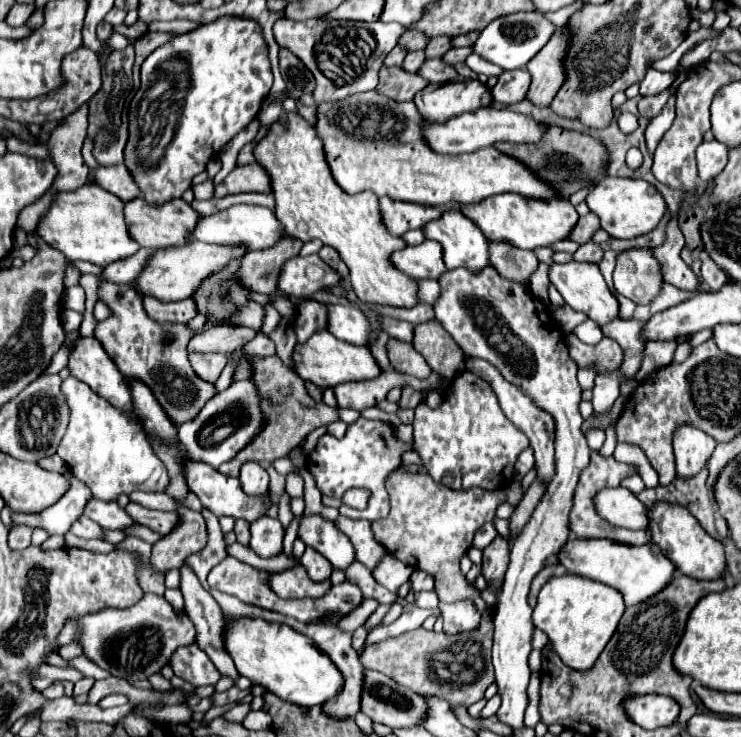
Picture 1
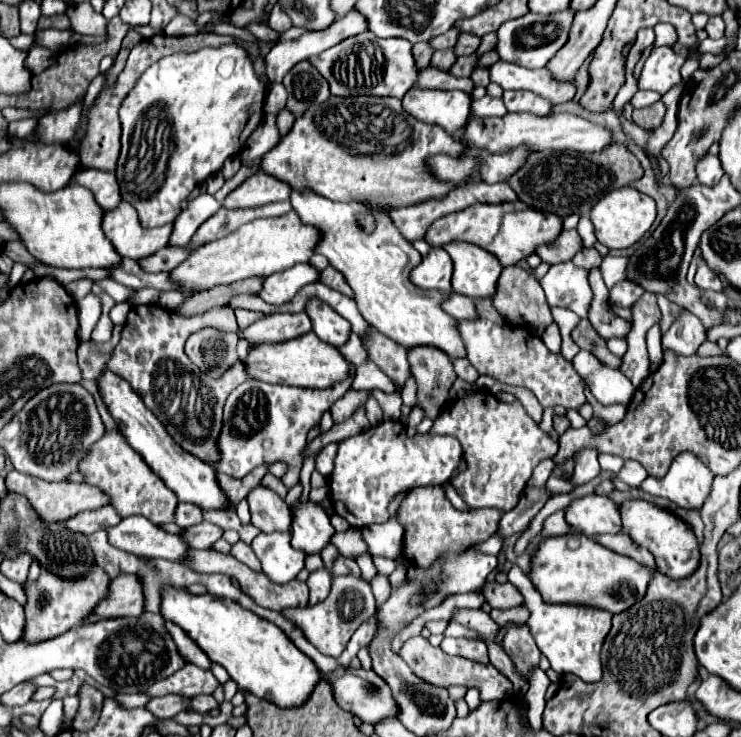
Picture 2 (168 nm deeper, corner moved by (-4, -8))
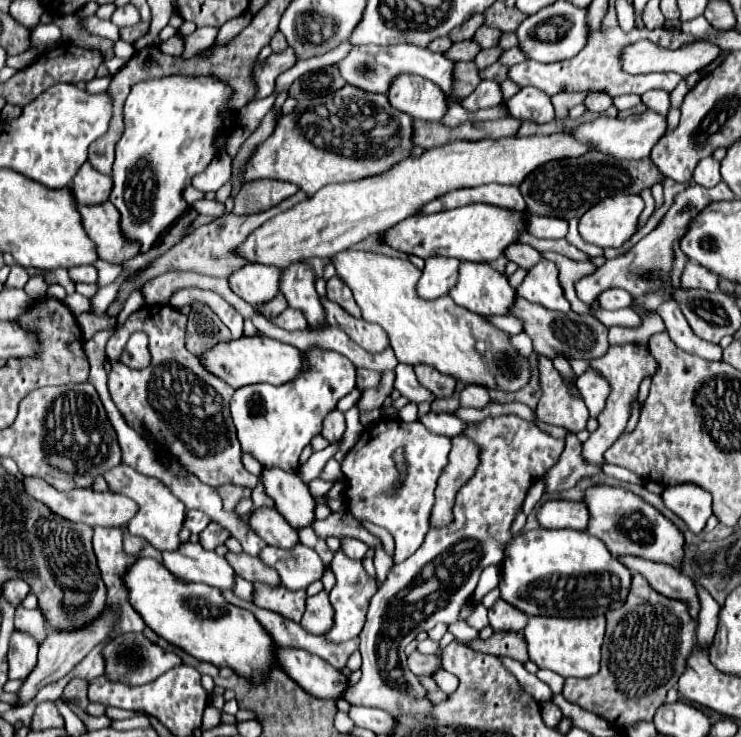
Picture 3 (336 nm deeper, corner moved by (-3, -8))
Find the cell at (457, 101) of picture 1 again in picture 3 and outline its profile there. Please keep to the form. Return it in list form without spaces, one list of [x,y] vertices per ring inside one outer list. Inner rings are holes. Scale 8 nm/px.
[[[413,74],[399,76],[391,84],[387,96],[391,106],[403,110],[415,120],[443,120],[449,110],[449,100],[445,98],[445,92],[429,80]]]

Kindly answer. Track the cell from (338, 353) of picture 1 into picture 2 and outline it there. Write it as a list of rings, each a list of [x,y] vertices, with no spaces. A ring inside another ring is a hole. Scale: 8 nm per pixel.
[[[308,332],[300,338],[292,338],[288,342],[278,344],[262,344],[248,350],[246,360],[242,360],[250,378],[268,382],[268,384],[288,384],[302,388],[328,388],[334,382],[340,382],[348,376],[350,362],[340,356],[340,352],[322,342],[316,334]]]

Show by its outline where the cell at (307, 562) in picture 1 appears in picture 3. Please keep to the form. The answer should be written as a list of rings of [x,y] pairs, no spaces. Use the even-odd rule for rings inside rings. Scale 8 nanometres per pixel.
[[[325,590],[307,598],[307,608],[305,608],[301,626],[309,634],[323,634],[323,630],[327,630],[327,626],[331,626],[331,618],[333,618],[333,610],[331,610]]]

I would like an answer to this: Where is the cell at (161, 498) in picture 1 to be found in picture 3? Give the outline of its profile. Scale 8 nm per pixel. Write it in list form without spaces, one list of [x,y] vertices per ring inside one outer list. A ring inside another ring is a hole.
[[[187,510],[187,516],[185,516],[185,528],[191,530],[191,534],[199,534],[207,524],[211,522],[211,518],[199,510]]]

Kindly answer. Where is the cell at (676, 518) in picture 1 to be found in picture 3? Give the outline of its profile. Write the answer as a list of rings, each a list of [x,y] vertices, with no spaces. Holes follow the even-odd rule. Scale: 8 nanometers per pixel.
[[[611,486],[589,488],[585,500],[591,510],[591,526],[587,528],[587,532],[599,538],[613,556],[635,554],[653,562],[671,564],[673,568],[683,566],[685,540],[681,530],[651,504],[643,502],[639,496],[635,496],[625,488],[611,488]]]

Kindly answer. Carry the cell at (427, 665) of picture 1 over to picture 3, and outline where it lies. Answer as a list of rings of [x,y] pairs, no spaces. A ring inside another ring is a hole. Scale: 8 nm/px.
[[[415,650],[409,656],[409,668],[419,676],[435,676],[439,670],[443,670],[443,662],[435,654],[421,654]]]

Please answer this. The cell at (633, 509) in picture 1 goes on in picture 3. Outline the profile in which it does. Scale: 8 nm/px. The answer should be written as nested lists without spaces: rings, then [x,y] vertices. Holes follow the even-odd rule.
[[[549,500],[539,510],[539,522],[545,528],[587,530],[587,526],[589,526],[589,510],[587,510],[585,502]]]

